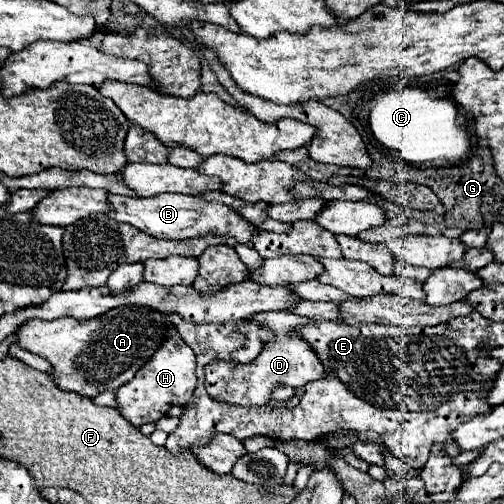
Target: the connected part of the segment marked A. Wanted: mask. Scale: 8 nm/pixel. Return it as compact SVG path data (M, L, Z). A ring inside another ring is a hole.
M121 306L89 320L77 320L71 316L49 322L29 320L17 330L17 344L53 364L53 380L57 386L91 398L105 390L117 392L119 386L129 382L133 374L161 348L167 330L169 322L165 314L145 306Z

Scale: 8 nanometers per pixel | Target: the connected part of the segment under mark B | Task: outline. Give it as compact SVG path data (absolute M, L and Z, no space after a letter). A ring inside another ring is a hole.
M109 194L109 212L107 216L117 222L127 222L139 230L143 230L149 236L155 238L169 238L169 240L185 240L195 238L201 234L225 234L235 238L237 242L251 246L251 236L255 232L255 226L249 226L249 222L243 222L239 214L235 214L229 206L207 202L199 196L187 196L187 194L157 194L149 198L133 198L133 196L115 196Z

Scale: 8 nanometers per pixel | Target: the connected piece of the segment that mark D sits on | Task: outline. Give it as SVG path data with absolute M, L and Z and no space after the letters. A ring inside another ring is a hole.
M265 312L265 314L255 314L255 318L251 320L273 328L277 334L277 340L273 344L267 344L265 350L262 350L261 354L249 364L237 364L219 359L214 359L207 364L205 387L210 396L223 402L239 404L239 406L257 406L257 404L267 404L271 400L273 390L279 386L303 388L307 382L323 378L325 372L317 354L313 354L313 350L305 346L305 340L297 338L291 332L295 326L309 324L311 322L309 318L289 314L289 312Z

